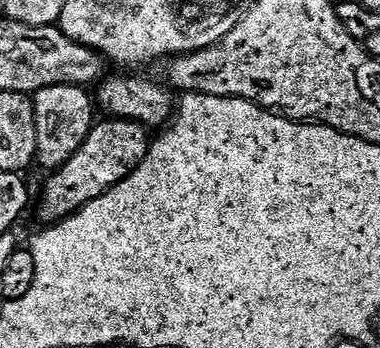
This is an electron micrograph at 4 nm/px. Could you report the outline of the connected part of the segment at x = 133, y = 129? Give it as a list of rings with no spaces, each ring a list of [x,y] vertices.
[[[119,119],[97,120],[86,135],[82,147],[70,155],[70,159],[61,169],[55,170],[40,193],[40,202],[36,205],[36,217],[45,226],[57,225],[70,215],[77,213],[86,203],[94,203],[106,191],[110,191],[122,179],[143,163],[150,148],[149,126],[137,121]]]

